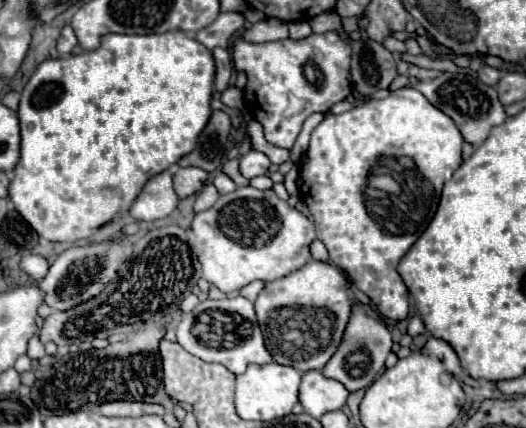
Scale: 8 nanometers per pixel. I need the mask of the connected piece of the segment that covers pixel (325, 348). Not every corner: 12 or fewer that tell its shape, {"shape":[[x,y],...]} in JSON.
{"shape":[[336,265],[266,283],[256,307],[276,363],[322,369],[350,317]]}

